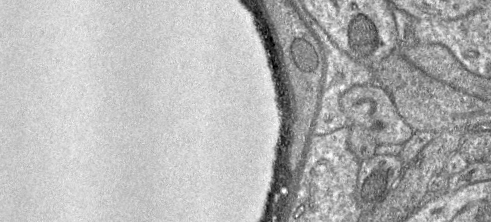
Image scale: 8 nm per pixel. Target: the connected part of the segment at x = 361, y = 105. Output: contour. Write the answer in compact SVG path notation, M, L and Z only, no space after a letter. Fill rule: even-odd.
M378 84L352 87L341 96L340 104L350 125L370 130L378 145L403 145L414 133L399 115L390 94Z

